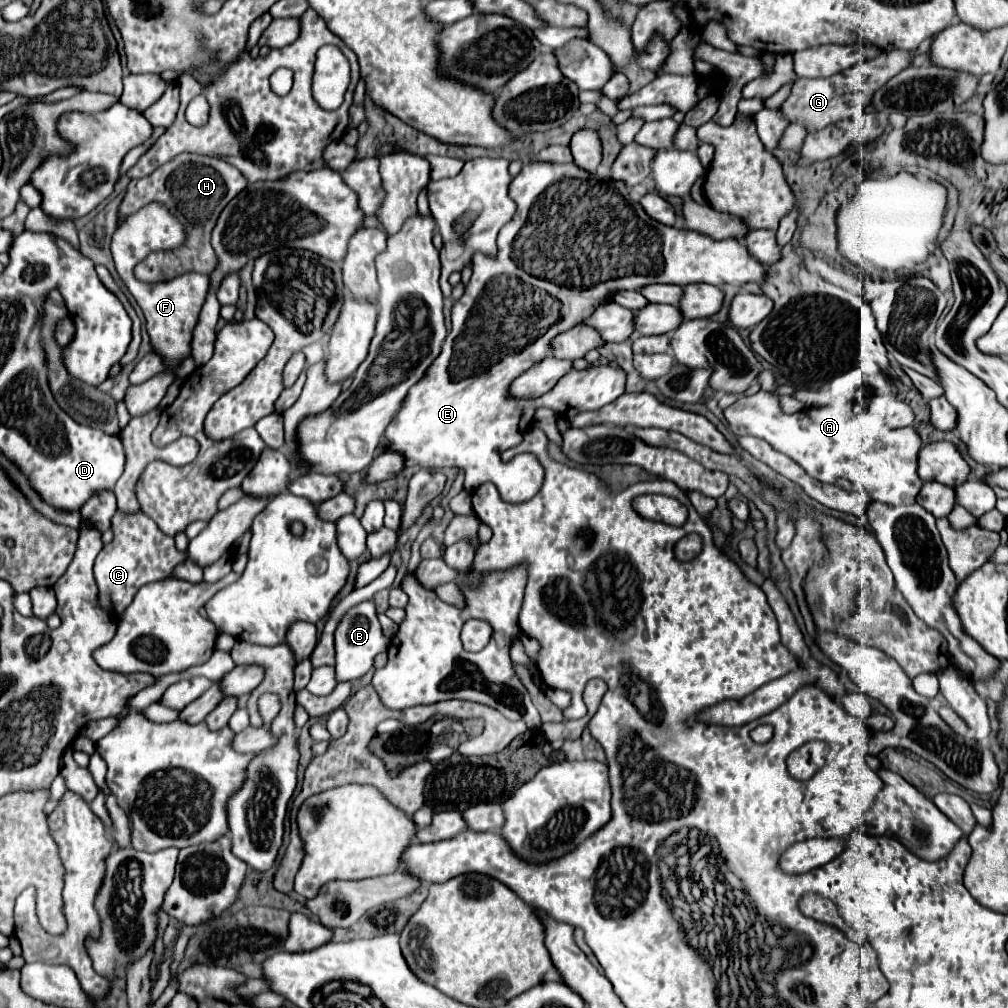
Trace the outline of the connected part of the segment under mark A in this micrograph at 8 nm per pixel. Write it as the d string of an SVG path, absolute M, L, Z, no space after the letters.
M759 391L749 397L739 397L731 407L727 407L725 419L729 421L729 429L735 435L753 435L765 439L773 445L773 449L793 457L807 473L823 483L833 483L849 491L867 491L873 501L893 503L893 505L913 505L917 501L917 493L923 487L921 477L917 475L917 455L923 447L919 433L915 427L891 429L885 423L873 425L871 419L865 419L863 413L855 409L855 401L849 403L833 403L825 407L805 407L793 415L781 411L777 397Z

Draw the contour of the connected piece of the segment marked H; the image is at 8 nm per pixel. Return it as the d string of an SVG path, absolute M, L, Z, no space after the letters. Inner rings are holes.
M181 153L173 161L161 165L151 175L141 179L131 179L127 185L125 199L119 207L119 219L123 219L129 213L135 213L139 207L147 205L149 201L161 201L169 207L169 211L185 225L187 241L185 247L175 249L171 253L153 253L143 263L137 265L135 277L141 281L167 281L187 271L197 273L213 273L219 265L219 259L215 255L215 249L211 247L211 231L215 227L215 221L223 207L237 197L247 187L245 177L241 177L239 169L233 165L205 155L193 155L193 153Z

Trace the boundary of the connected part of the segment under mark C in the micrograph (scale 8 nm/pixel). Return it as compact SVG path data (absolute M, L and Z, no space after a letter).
M115 513L111 529L115 533L113 541L103 547L95 561L95 581L99 587L97 599L101 609L121 615L139 587L151 581L173 579L175 567L187 561L187 551L179 551L173 537L161 533L157 523L143 513L135 513L135 517L121 517L121 513Z

